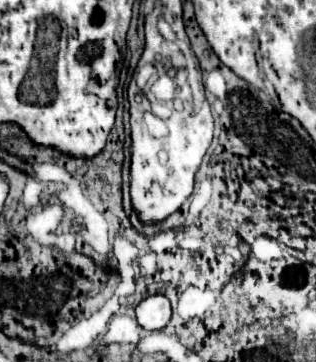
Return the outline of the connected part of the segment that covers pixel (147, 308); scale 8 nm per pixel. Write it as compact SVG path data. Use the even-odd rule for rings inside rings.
M151 295L147 299L143 299L137 309L137 321L143 329L147 331L157 331L157 329L163 329L169 319L171 319L171 305L169 305L169 299L165 295Z

